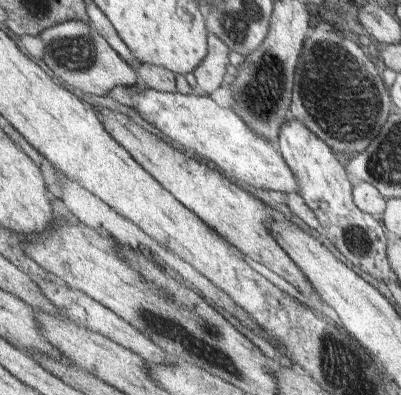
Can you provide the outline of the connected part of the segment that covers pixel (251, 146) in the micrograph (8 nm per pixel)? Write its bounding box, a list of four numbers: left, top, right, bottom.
[132,86,301,194]

